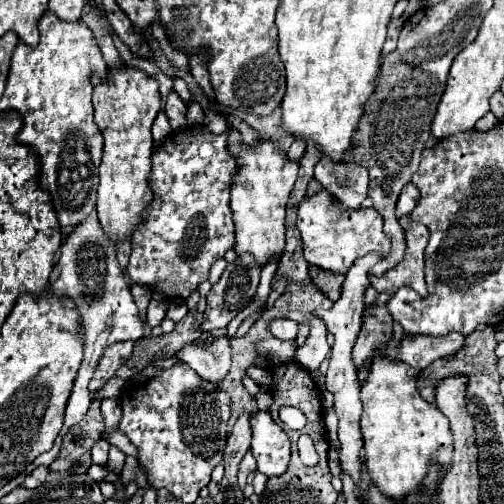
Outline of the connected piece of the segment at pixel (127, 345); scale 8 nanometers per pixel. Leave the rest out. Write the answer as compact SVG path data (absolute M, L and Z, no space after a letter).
M119 341L119 343L113 343L101 357L97 369L95 369L95 375L89 383L89 391L95 393L97 389L101 389L113 375L115 371L131 357L133 353L133 341Z

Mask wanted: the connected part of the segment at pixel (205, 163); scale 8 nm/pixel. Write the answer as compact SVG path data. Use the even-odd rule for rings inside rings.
M189 127L181 133L175 133L175 135L167 137L159 147L155 147L155 151L151 155L151 163L153 163L153 167L151 167L151 175L149 175L149 187L153 191L153 201L151 201L149 209L145 209L145 213L143 213L143 223L133 233L133 251L131 251L127 273L129 273L131 283L141 283L141 285L149 287L151 291L165 293L169 299L187 299L191 295L191 291L197 289L207 279L211 265L217 259L221 259L227 249L231 249L235 245L235 225L233 225L233 213L231 213L231 207L229 207L229 189L231 189L233 173L237 173L237 165L235 165L235 159L227 151L227 133L213 135L205 127Z

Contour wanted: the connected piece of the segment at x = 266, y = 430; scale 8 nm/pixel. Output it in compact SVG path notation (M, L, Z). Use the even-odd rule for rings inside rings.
M267 411L255 413L251 419L251 453L257 459L257 469L267 475L285 473L291 457L291 443L285 431L271 419Z

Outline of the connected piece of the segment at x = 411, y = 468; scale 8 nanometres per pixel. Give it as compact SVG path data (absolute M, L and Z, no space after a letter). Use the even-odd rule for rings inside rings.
M375 357L361 385L361 433L365 441L365 467L373 483L389 499L403 499L419 487L427 475L427 461L449 461L453 437L449 419L437 405L427 403L417 389L417 371L389 357Z

